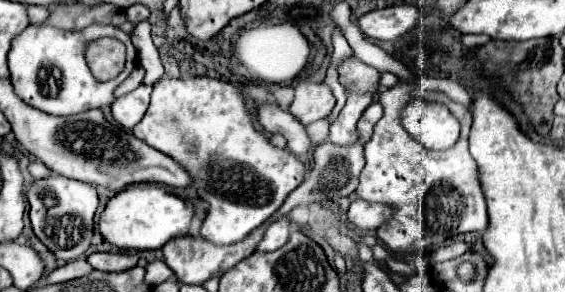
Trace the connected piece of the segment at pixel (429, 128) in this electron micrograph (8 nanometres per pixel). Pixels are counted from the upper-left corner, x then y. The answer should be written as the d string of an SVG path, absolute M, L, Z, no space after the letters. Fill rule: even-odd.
M415 98L404 108L403 127L423 146L445 150L459 138L459 122L447 106Z

